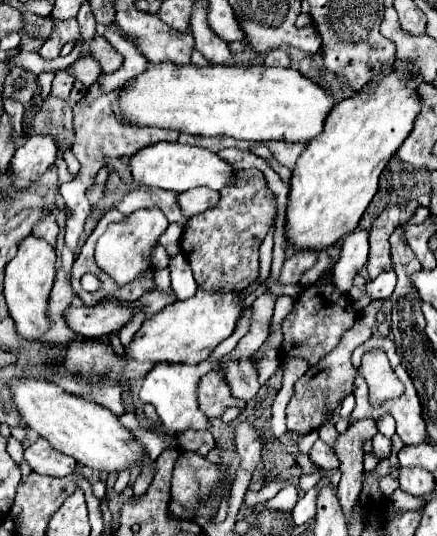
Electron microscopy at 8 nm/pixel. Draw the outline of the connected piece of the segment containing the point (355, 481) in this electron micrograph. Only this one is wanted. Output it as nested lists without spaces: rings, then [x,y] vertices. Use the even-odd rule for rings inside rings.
[[[363,418],[353,424],[345,432],[337,436],[337,442],[333,446],[337,458],[339,458],[339,470],[341,470],[341,482],[337,486],[339,490],[339,502],[343,506],[345,518],[349,518],[349,512],[359,500],[361,492],[361,480],[363,480],[363,444],[371,440],[377,434],[375,420]]]

